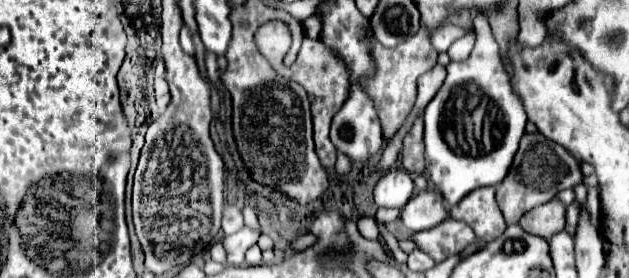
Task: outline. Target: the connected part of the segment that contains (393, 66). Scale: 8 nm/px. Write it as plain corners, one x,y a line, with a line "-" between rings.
420,28
418,34
410,36
410,40
404,40
398,48
384,48
374,42
374,56
376,56
376,76
366,80
366,92
372,96
376,112
382,122
382,132
386,138
394,136
398,128
406,122
412,104
416,100
416,80
432,70
438,62
438,52
430,44
430,32
426,28

